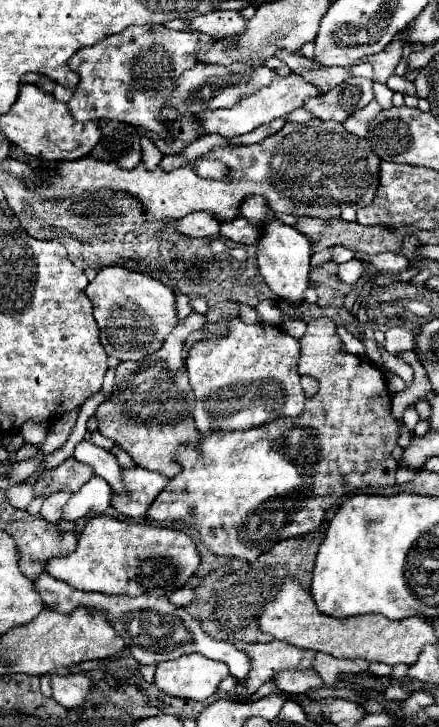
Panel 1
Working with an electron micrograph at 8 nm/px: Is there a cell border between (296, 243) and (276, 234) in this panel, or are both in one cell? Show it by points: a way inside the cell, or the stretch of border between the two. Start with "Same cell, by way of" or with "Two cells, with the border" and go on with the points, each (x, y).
Same cell, by way of (289, 238)

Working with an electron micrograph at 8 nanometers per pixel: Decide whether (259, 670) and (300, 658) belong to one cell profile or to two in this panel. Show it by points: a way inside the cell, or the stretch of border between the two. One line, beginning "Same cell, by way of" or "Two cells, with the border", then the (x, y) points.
Same cell, by way of (263, 668)

